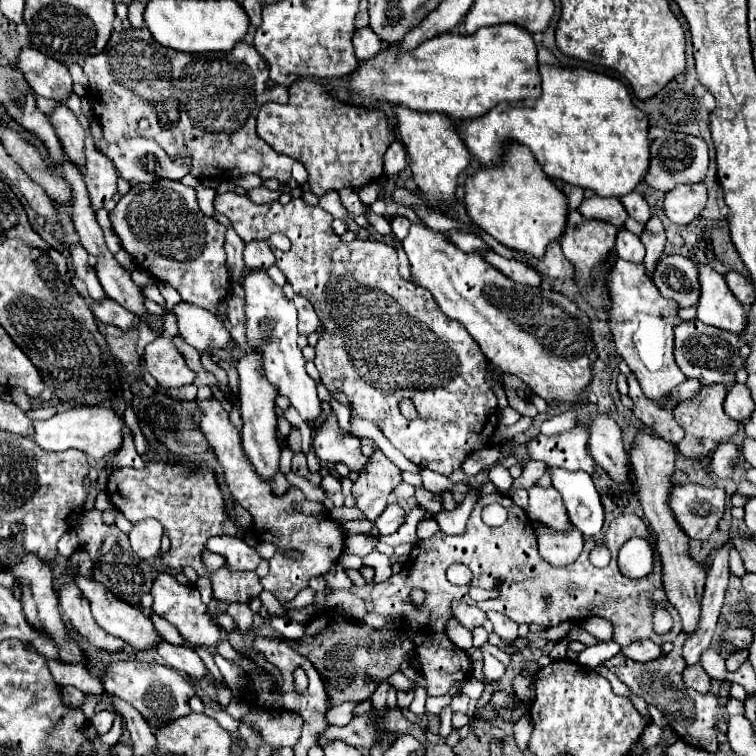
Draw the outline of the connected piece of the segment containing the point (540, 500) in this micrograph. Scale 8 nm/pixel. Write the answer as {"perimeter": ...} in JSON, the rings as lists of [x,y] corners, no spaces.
{"perimeter":[[[536,483],[528,489],[528,495],[530,495],[530,505],[528,505],[526,513],[532,521],[542,521],[544,525],[554,527],[554,529],[572,527],[568,521],[568,515],[564,511],[560,493],[554,487],[540,487]]]}

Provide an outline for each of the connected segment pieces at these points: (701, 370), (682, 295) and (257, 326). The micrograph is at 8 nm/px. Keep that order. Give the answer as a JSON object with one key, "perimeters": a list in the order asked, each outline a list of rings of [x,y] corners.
{"perimeters":[[[[698,319],[682,321],[680,325],[674,327],[674,359],[686,377],[698,379],[702,385],[712,383],[724,383],[728,387],[734,385],[734,373],[742,363],[738,351],[740,351],[738,335],[728,335],[728,331],[708,327]]],[[[682,255],[662,257],[652,275],[654,285],[660,289],[662,297],[672,299],[678,307],[694,307],[700,299],[700,279],[694,261]]],[[[248,271],[242,283],[246,291],[246,339],[252,349],[258,349],[264,357],[264,373],[278,387],[280,395],[286,395],[304,421],[316,421],[322,413],[320,399],[316,395],[314,379],[304,371],[304,357],[296,345],[296,307],[284,297],[266,271]]]]}

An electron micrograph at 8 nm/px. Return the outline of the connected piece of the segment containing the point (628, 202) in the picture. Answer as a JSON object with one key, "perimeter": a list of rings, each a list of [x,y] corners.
{"perimeter":[[[628,193],[628,195],[620,197],[620,201],[622,201],[622,205],[626,207],[628,215],[634,217],[638,223],[646,225],[648,219],[652,217],[650,207],[648,207],[648,203],[646,203],[646,199],[644,199],[642,195],[638,195],[638,193]]]}

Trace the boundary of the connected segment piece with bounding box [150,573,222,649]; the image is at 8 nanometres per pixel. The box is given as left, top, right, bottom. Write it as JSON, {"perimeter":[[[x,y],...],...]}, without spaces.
{"perimeter":[[[160,573],[154,579],[154,587],[152,587],[152,611],[156,615],[160,615],[162,619],[166,619],[168,623],[172,623],[178,633],[182,635],[184,641],[188,641],[190,647],[216,647],[220,643],[220,627],[214,623],[212,615],[208,613],[208,607],[200,601],[200,597],[192,597],[192,587],[178,583],[172,575],[168,573]]]}

